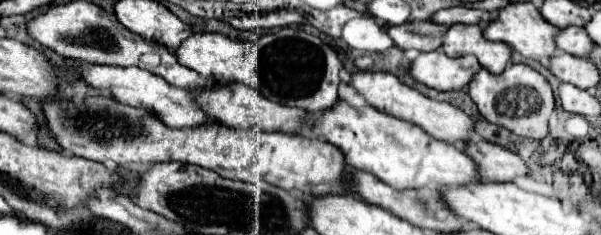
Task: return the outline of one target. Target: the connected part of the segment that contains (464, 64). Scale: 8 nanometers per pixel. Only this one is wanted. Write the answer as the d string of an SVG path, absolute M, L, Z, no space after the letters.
M442 51L420 53L410 63L412 79L436 91L452 91L452 89L466 87L478 69L480 69L480 63L474 55L452 59Z

